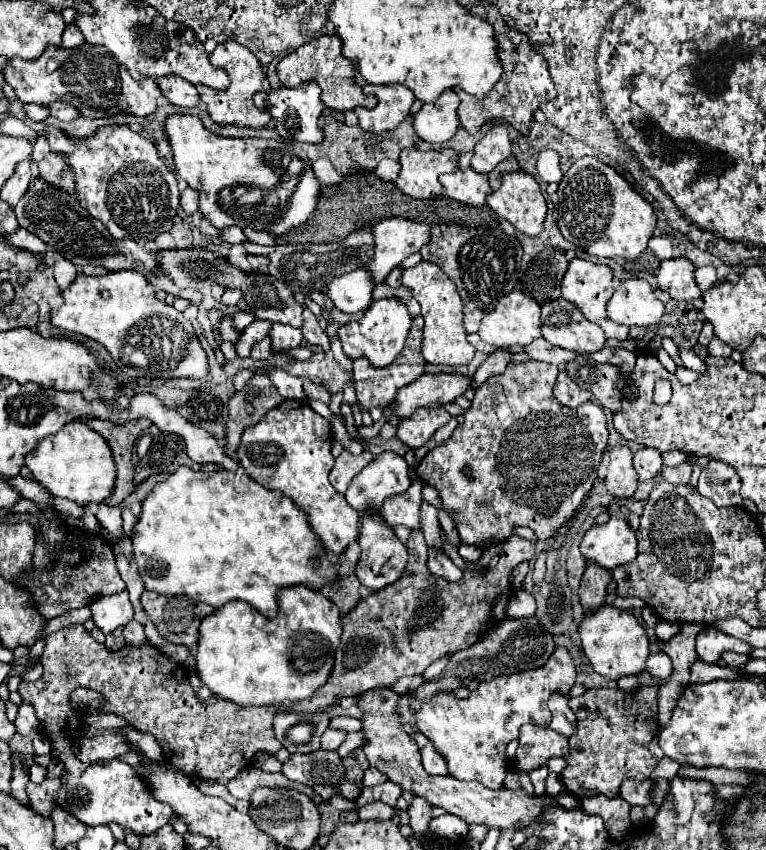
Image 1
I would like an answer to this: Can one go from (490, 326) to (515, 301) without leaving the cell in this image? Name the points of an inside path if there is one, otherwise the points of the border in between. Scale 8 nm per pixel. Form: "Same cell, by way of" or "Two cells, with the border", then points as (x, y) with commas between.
Same cell, by way of (508, 320)

